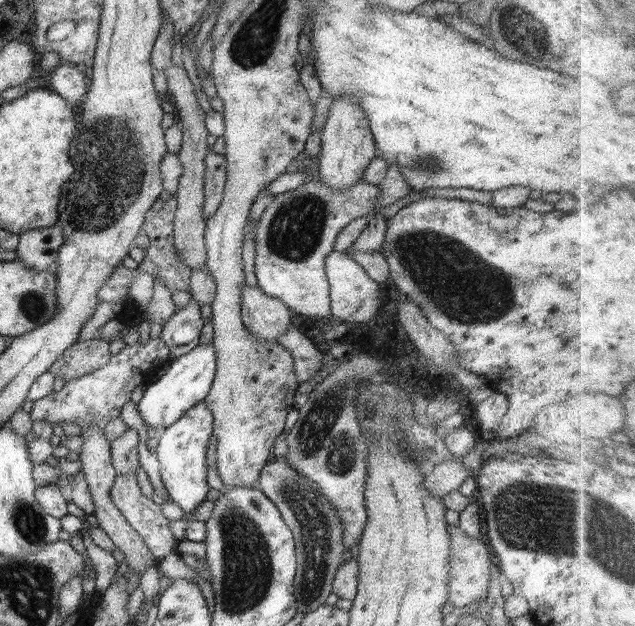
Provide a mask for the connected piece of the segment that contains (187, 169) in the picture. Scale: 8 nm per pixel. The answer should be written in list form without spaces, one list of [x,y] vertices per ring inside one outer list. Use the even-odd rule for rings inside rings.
[[[173,63],[164,71],[168,82],[168,94],[173,96],[173,104],[179,110],[179,120],[182,129],[182,145],[177,153],[183,173],[179,180],[179,187],[176,193],[177,210],[173,222],[173,237],[175,237],[175,251],[181,257],[183,264],[189,268],[203,268],[206,266],[206,249],[205,249],[205,229],[206,220],[203,217],[203,202],[205,202],[205,157],[209,151],[207,136],[210,132],[206,129],[206,113],[201,109],[197,95],[195,95],[195,86],[191,83],[186,70],[182,67],[175,67]]]

